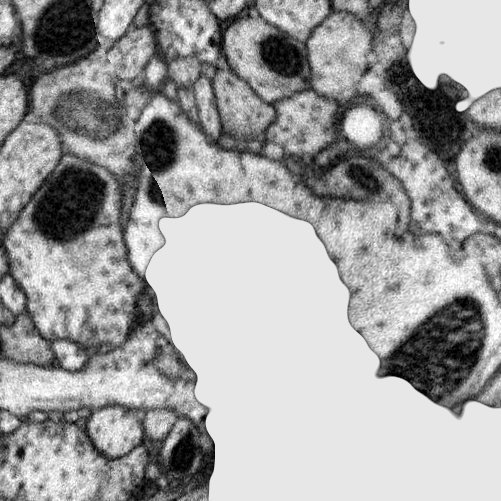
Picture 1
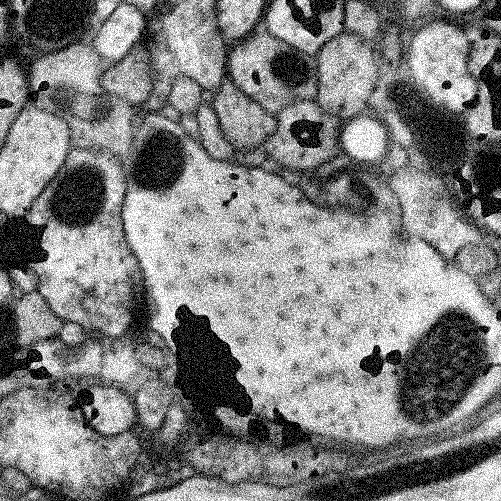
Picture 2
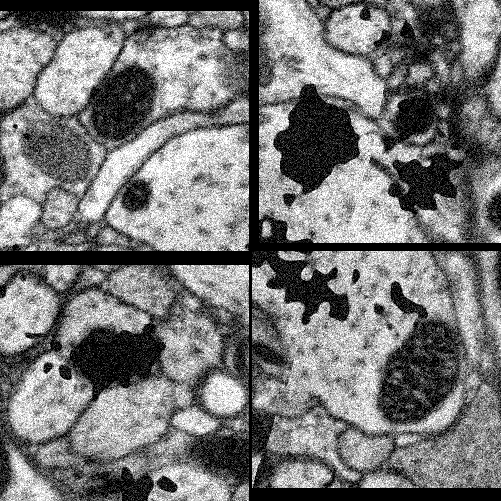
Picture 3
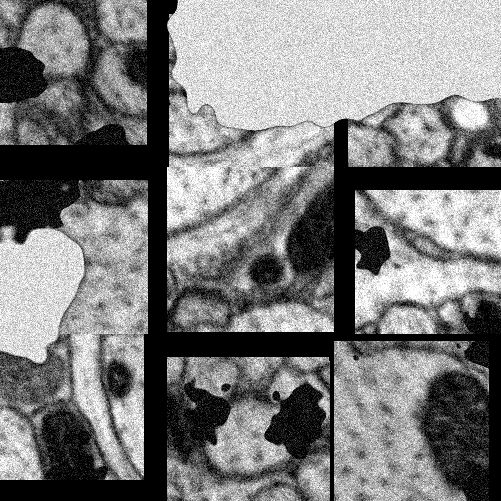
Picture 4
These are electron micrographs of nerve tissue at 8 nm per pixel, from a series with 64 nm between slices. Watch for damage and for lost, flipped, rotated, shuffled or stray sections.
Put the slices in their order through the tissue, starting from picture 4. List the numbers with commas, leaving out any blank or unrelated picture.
4, 3, 1, 2

